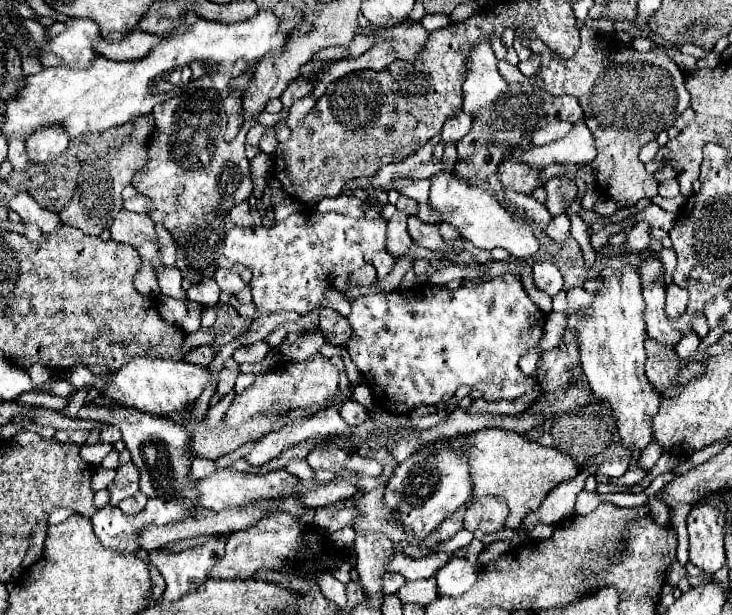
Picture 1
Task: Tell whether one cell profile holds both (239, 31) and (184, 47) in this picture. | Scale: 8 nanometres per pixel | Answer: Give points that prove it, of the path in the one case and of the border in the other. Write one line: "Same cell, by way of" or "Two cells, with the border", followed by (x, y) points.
Same cell, by way of (212, 48)

